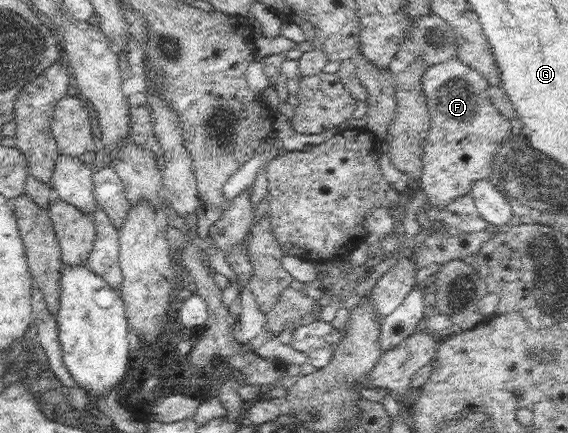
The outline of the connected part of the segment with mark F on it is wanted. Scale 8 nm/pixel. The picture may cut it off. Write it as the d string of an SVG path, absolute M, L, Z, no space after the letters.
M457 57L453 59L446 59L445 62L440 62L439 64L429 66L427 71L422 78L422 88L424 91L424 96L426 97L426 104L428 107L428 112L430 113L430 130L427 134L427 139L424 142L424 154L422 157L422 189L427 196L428 204L432 205L432 207L436 207L436 205L449 205L451 201L456 199L459 201L465 195L470 193L472 190L472 185L474 181L478 179L487 180L488 177L493 173L493 168L495 167L495 158L499 149L503 148L503 145L506 144L507 138L512 134L511 132L511 122L510 119L507 119L498 109L493 105L493 102L490 100L488 94L488 82L477 72L475 69L469 68L464 62L461 62Z

